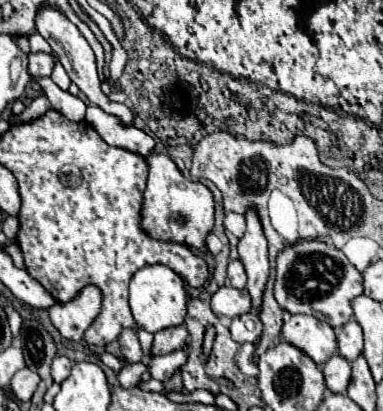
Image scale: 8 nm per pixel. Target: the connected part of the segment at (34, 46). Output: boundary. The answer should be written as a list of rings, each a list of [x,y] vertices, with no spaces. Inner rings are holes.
[[[33,31],[33,33],[29,33],[27,35],[27,41],[29,41],[29,51],[31,53],[39,53],[39,51],[51,51],[51,47],[49,47],[49,43],[37,33],[37,31]]]

